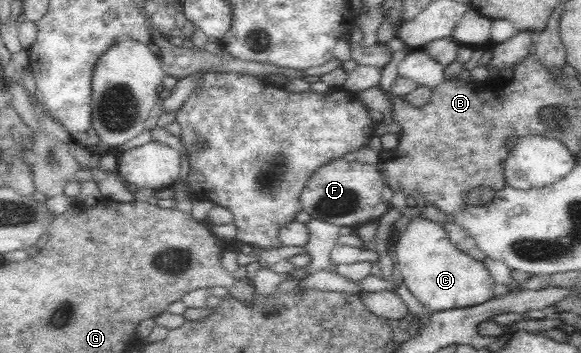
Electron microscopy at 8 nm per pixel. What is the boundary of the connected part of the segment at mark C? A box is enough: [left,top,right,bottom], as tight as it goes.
[396,210,495,312]

